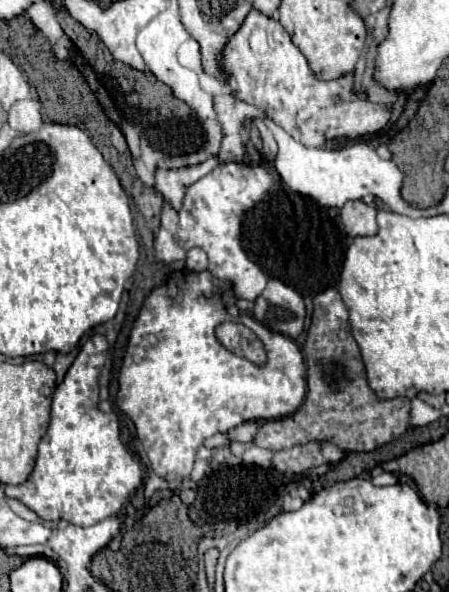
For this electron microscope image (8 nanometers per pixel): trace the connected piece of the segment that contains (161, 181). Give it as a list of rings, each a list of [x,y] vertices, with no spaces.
[[[218,157],[206,159],[206,163],[198,163],[198,167],[180,167],[180,169],[160,169],[158,167],[154,173],[156,177],[154,189],[164,197],[166,203],[170,203],[172,209],[178,211],[182,207],[182,199],[184,199],[188,185],[208,175],[216,165],[218,165]]]

